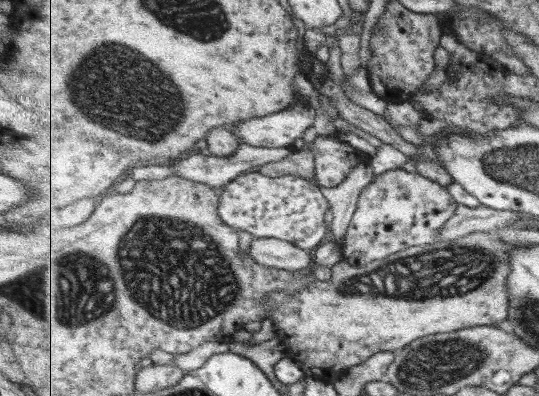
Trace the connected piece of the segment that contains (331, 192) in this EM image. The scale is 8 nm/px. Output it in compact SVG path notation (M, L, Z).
M372 161L359 163L348 179L336 187L321 187L322 195L330 203L332 220L330 236L332 240L344 240L353 215L358 208L360 195L375 178Z

